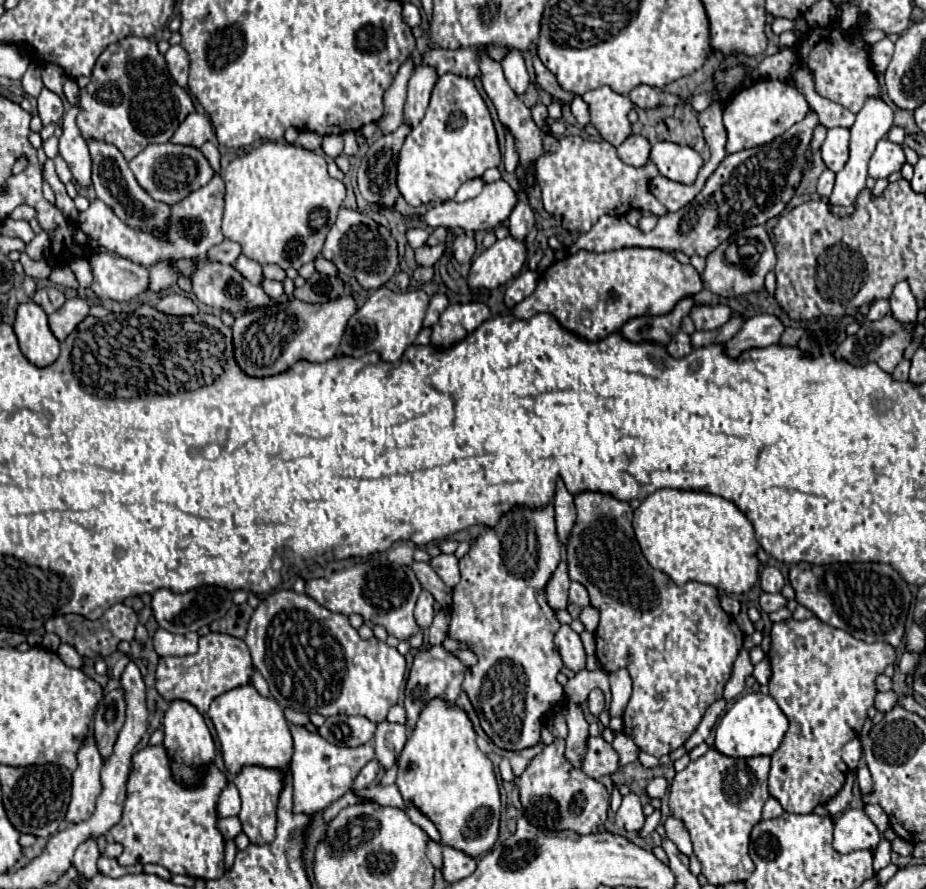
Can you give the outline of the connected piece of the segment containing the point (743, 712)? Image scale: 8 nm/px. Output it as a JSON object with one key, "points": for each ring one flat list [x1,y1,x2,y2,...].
{"points":[[748,693,734,701,734,705,726,711,716,727,716,743,714,747,728,755,728,757,758,757,758,755,772,755,784,735,788,731,788,719,776,701,770,695,762,693]]}

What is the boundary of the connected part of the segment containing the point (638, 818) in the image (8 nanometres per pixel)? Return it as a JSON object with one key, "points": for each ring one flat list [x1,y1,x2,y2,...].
{"points":[[630,793,626,797,622,797,622,805,616,811,616,825,622,827,624,831,638,831,644,825,644,813,642,813,642,805,638,795]]}

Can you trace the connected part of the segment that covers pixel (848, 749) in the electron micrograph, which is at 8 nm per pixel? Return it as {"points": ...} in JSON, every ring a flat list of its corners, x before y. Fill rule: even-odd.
{"points":[[860,739,848,741,848,743,844,745,844,751,842,751,842,759,844,759,844,763,848,765,848,769,856,769,860,757,862,757,862,745,860,745]]}

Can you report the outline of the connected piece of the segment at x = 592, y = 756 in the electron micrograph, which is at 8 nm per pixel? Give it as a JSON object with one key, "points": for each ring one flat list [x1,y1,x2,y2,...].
{"points":[[588,737,588,749,582,757,580,769,592,779,600,779,602,775,612,775,618,767,618,755,612,745,602,737]]}

